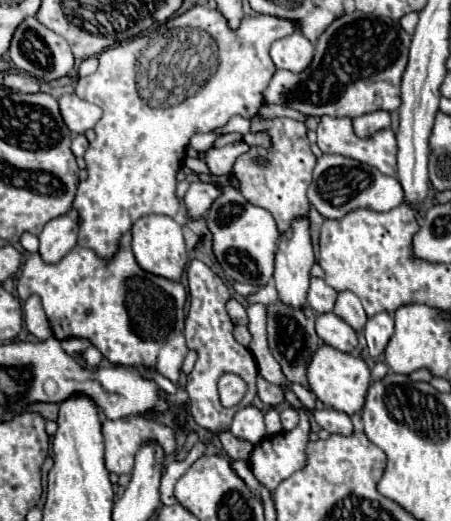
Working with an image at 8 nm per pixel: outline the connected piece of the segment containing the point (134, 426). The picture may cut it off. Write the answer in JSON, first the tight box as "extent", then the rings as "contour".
{"extent":[102,416,174,474],"contour":[[[126,416],[122,420],[104,420],[102,434],[106,442],[106,468],[116,474],[130,474],[134,454],[144,440],[156,440],[166,450],[174,452],[174,434],[170,428],[144,420],[142,416]]]}

